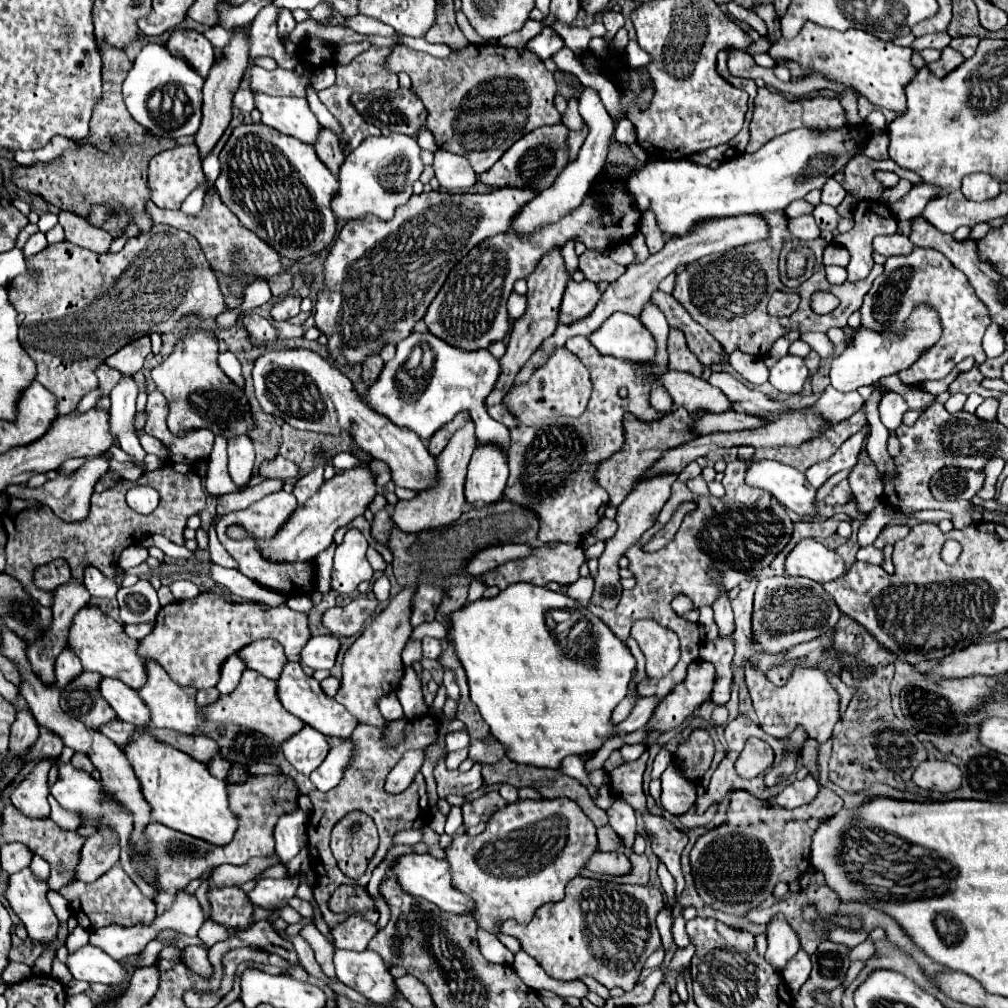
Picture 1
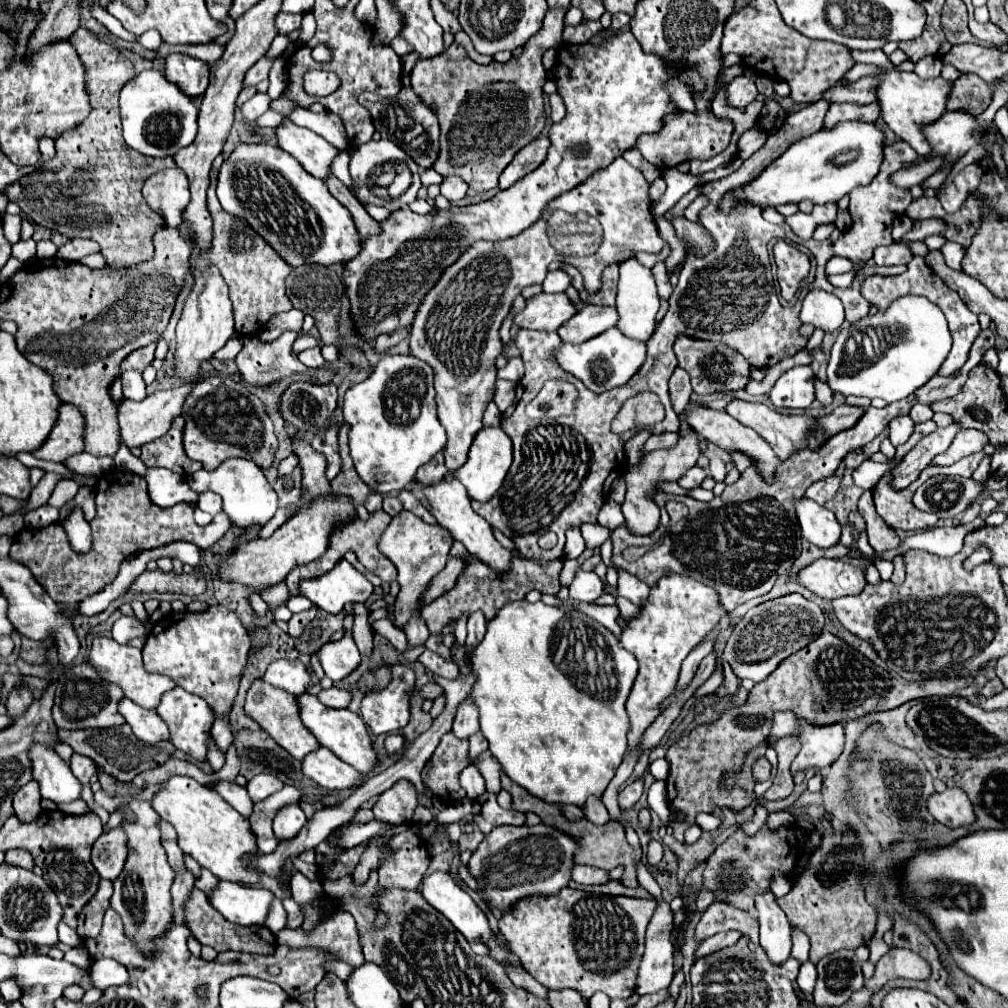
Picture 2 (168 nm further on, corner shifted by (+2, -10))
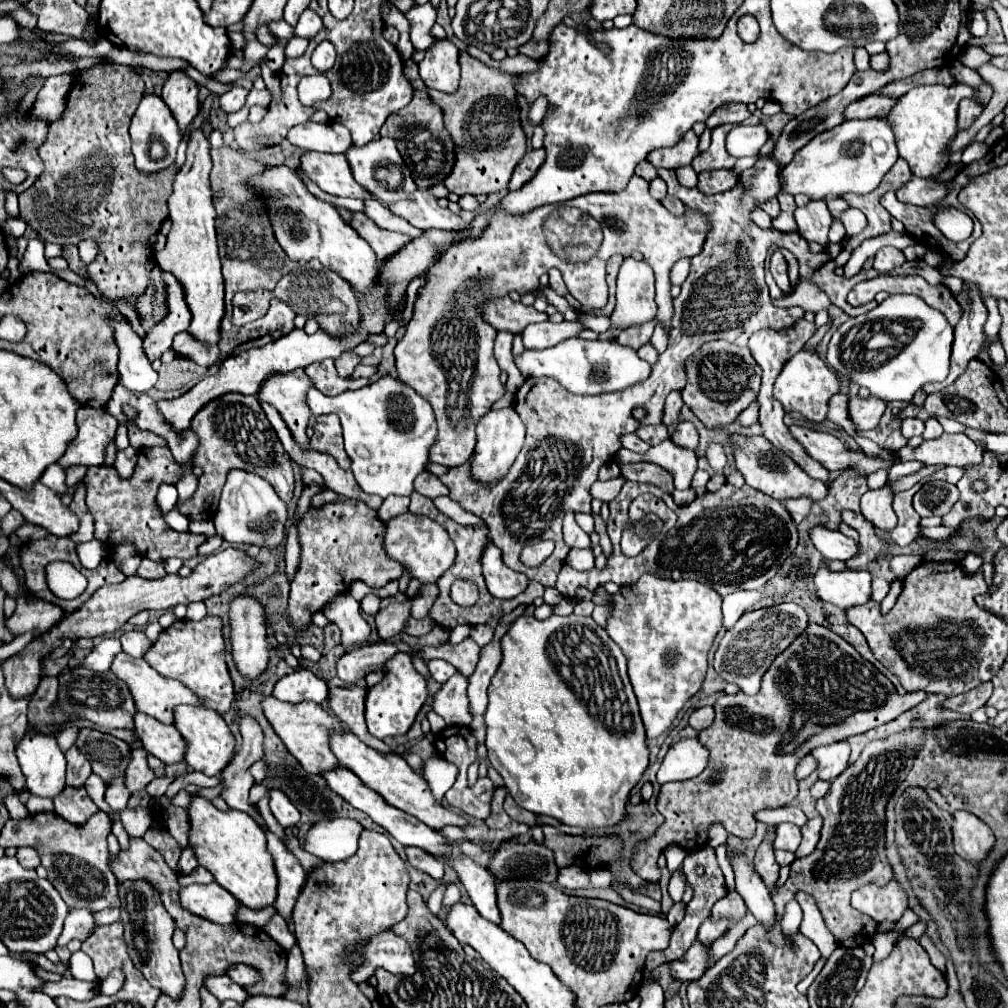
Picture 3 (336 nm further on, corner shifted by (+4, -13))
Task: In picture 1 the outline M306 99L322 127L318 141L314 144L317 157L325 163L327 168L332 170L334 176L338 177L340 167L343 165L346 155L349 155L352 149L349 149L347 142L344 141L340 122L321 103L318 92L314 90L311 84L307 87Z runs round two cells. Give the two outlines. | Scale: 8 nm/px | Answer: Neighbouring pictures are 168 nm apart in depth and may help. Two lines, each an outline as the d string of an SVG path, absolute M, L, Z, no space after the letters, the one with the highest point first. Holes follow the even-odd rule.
M311 84L307 87L306 99L321 127L327 130L331 130L331 133L337 136L342 154L349 155L352 152L352 149L349 149L347 142L344 141L340 122L338 122L338 120L333 117L333 114L327 110L327 107L321 103L321 100L319 100L318 97L318 92L314 90Z
M322 128L314 148L319 160L332 170L334 176L338 177L340 167L343 165L346 155L341 152L337 136L332 134L331 130Z

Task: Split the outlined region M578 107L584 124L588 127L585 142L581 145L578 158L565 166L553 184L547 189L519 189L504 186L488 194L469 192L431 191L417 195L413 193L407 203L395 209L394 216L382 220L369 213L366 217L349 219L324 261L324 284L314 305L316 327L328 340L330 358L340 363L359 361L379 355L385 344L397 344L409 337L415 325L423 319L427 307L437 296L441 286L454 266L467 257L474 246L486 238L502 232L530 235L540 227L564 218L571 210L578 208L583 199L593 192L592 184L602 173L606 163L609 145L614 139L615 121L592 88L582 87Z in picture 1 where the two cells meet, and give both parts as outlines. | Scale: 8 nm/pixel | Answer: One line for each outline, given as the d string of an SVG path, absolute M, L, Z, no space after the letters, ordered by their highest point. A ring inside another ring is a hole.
M582 87L583 93L579 97L578 107L580 116L584 124L588 127L588 134L585 142L581 145L578 158L565 166L562 173L558 174L553 184L547 189L540 191L538 196L532 198L523 209L516 213L510 231L520 235L530 235L540 227L549 225L564 218L571 210L578 208L583 199L593 192L592 184L602 173L604 173L604 164L606 163L609 145L614 139L615 121L609 111L603 106L603 102L598 94L592 88Z
M507 186L488 194L445 190L419 195L413 193L407 203L395 209L389 220L382 220L371 213L366 217L349 219L334 239L324 261L324 284L313 310L317 329L329 338L330 358L340 363L359 361L379 355L385 344L396 345L409 337L454 266L486 238L510 231L516 213L539 193L533 189Z

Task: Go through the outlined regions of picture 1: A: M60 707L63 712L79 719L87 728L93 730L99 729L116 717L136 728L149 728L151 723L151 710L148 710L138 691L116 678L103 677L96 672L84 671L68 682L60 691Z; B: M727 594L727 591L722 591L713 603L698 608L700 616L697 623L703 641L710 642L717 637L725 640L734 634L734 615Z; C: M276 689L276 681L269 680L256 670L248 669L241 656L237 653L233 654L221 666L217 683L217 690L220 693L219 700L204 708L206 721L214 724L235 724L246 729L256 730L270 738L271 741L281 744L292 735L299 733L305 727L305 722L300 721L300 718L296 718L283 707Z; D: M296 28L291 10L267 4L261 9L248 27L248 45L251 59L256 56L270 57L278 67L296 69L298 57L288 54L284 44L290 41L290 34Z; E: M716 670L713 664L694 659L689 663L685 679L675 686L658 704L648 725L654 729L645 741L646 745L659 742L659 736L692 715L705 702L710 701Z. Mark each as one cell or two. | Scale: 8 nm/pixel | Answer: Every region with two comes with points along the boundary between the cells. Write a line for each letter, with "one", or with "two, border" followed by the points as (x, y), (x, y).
A: two, border (104, 677), (99, 682), (99, 692), (117, 716)
B: two, border (710, 605), (714, 613), (713, 619), (718, 627), (717, 634), (719, 636)
C: two, border (247, 669), (241, 674), (234, 690), (220, 695)
D: two, border (280, 8), (275, 24), (277, 26), (277, 36), (283, 44)
E: one

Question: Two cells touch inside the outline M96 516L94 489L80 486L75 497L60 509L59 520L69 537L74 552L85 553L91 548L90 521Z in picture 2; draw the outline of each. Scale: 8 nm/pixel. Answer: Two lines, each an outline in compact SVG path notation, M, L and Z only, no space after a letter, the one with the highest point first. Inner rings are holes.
M80 486L75 497L70 502L67 502L67 504L63 506L63 509L60 509L60 517L65 517L70 509L77 506L83 509L87 521L91 521L91 519L96 516L93 488L90 488L89 486Z
M79 506L70 509L59 522L67 533L74 552L88 552L92 544L92 533L90 521L86 520L83 509Z

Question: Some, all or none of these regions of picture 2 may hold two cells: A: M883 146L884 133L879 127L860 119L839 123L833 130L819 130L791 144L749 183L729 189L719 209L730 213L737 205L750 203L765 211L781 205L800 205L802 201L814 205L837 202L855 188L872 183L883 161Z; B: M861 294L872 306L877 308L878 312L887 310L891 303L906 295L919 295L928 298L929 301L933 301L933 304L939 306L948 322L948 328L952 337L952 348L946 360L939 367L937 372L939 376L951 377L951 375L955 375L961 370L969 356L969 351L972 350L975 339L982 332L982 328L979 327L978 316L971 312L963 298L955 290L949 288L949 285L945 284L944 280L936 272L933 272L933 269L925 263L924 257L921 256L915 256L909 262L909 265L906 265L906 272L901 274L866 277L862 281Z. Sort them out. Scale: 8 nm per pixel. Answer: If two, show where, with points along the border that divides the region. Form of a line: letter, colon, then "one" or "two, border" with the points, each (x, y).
A: one
B: one

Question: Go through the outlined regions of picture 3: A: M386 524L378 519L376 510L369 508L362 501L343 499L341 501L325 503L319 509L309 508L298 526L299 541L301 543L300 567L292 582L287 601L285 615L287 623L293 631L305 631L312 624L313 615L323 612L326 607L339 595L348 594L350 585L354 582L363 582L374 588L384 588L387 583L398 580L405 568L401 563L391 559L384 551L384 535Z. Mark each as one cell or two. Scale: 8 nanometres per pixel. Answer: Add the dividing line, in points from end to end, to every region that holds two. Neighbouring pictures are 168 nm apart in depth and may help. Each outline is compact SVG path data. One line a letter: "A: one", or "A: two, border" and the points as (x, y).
A: one

